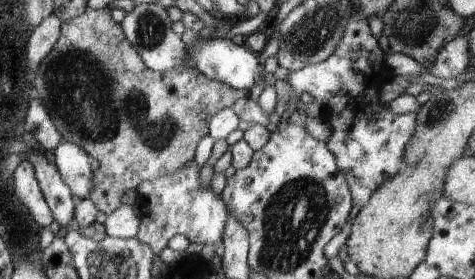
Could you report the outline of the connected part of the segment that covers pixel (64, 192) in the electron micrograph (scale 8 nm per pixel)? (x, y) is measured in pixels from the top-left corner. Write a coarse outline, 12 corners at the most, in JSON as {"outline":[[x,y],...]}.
{"outline":[[28,152],[55,222],[67,228],[77,203],[57,167]]}

